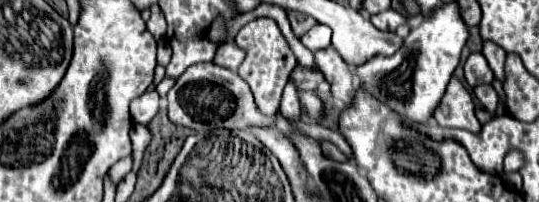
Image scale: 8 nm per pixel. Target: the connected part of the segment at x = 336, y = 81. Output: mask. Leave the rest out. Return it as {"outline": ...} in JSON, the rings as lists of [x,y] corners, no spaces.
{"outline":[[[333,46],[315,52],[315,64],[325,74],[331,85],[331,95],[326,98],[315,90],[315,93],[325,102],[325,116],[322,126],[338,130],[339,116],[353,100],[356,87],[353,85],[353,71],[343,58],[333,50]]]}

